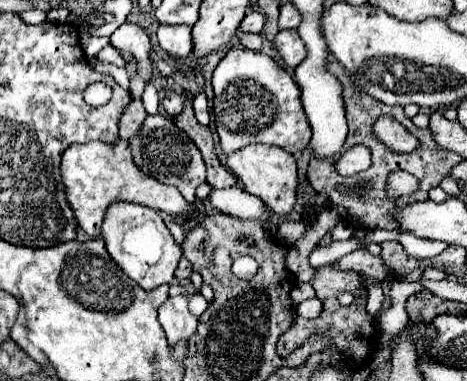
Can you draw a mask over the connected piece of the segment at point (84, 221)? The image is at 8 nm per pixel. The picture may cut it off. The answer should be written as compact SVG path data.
M118 138L112 144L106 142L88 142L88 144L70 144L62 152L62 164L60 164L62 180L66 186L66 200L72 208L78 226L90 236L100 236L100 224L104 218L106 208L110 202L126 200L134 204L142 204L154 210L162 210L166 214L182 214L192 212L190 218L196 216L196 210L192 204L188 204L182 194L174 186L166 186L156 182L154 178L148 178L144 172L140 172L134 162L132 154L128 150L128 142Z

